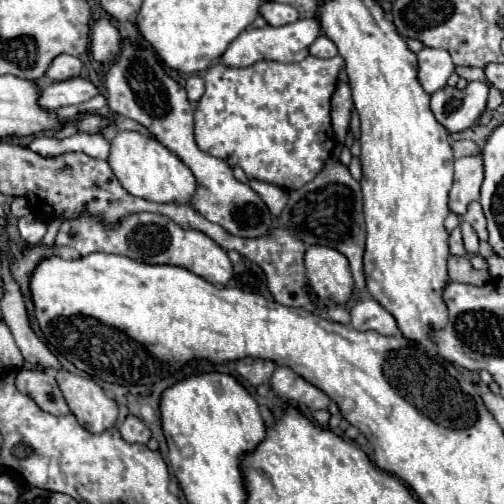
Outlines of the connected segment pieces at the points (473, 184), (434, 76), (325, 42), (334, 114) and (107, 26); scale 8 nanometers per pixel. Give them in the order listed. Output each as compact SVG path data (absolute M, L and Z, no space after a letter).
M459 158L455 160L455 182L449 192L449 210L457 216L467 212L467 206L479 200L479 188L483 182L481 158Z
M423 48L417 54L417 58L419 58L419 82L429 94L443 88L447 84L447 78L455 70L447 50Z
M319 36L311 44L309 52L311 52L311 56L317 56L317 58L333 58L333 56L337 56L337 46L327 36Z
M337 80L335 92L331 96L331 124L333 124L333 132L337 142L345 142L345 134L349 128L349 118L351 118L351 108L353 108L353 100L351 100L351 88L349 84Z
M109 18L91 24L91 54L97 62L113 62L121 46L121 36Z

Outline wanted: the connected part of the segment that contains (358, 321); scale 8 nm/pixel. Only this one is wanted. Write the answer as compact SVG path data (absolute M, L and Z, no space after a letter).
M363 298L351 310L351 326L355 330L375 330L383 336L399 332L397 320L373 298Z

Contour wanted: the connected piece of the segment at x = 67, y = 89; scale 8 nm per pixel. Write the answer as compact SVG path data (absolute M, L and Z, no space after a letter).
M71 78L65 82L53 82L43 88L43 96L39 98L39 104L49 110L57 110L61 106L73 106L87 102L99 94L97 86L87 78Z

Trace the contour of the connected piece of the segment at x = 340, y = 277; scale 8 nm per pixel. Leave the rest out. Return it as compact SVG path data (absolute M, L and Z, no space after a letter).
M309 246L305 252L305 276L311 290L329 304L345 304L353 290L347 258L335 248Z

